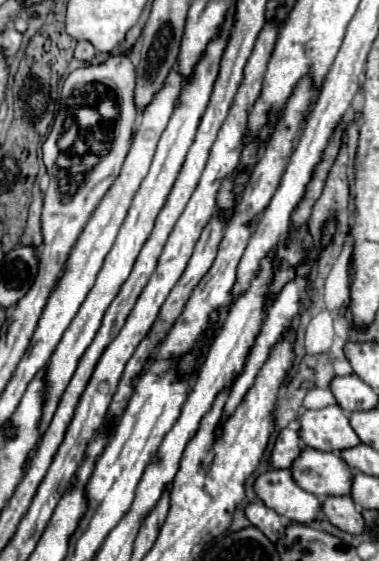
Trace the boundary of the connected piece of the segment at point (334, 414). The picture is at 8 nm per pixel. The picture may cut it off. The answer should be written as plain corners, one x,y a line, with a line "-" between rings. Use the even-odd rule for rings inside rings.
328,405
318,411
304,411
300,417
300,439
320,451
342,451
360,443
348,423
348,417
338,405

